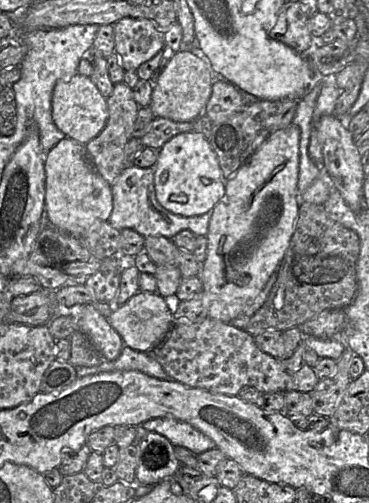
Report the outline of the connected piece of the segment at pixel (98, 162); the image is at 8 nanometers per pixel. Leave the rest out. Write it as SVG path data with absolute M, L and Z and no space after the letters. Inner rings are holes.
M123 82L115 84L112 94L106 99L109 111L106 125L95 138L85 145L85 149L91 164L112 185L125 169L124 147L132 137L131 133L140 106L134 100L133 89Z

